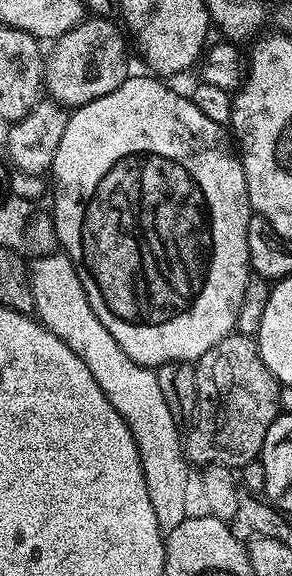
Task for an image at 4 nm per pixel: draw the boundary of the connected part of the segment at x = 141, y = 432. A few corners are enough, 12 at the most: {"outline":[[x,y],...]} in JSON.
{"outline":[[64,253],[29,260],[33,314],[88,365],[138,446],[156,525],[188,518],[157,370],[100,325]]}

